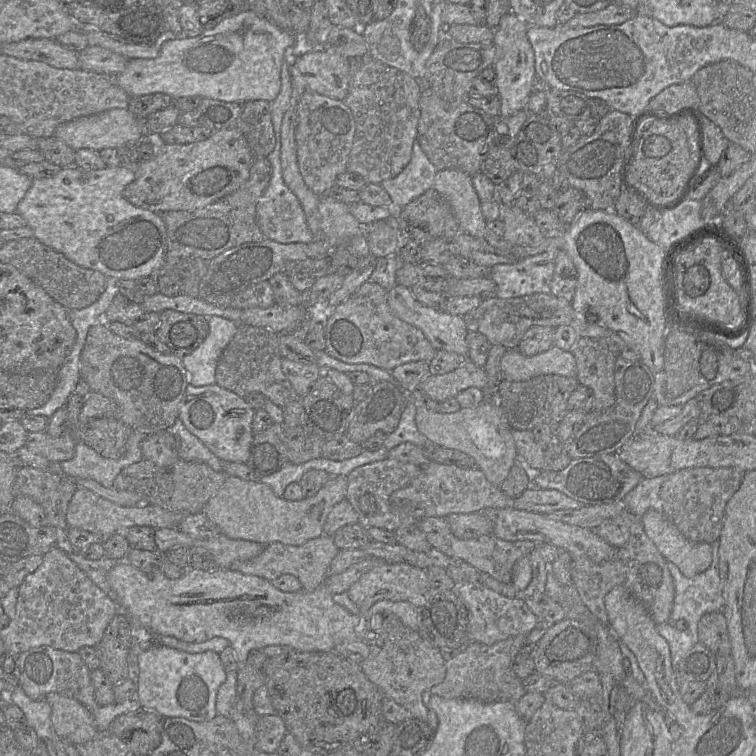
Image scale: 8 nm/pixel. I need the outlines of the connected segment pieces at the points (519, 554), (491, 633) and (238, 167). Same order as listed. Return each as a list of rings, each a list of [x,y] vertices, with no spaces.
[[[429,517],[417,521],[417,527],[425,534],[432,548],[436,548],[449,558],[461,559],[478,571],[490,575],[492,578],[502,582],[512,582],[513,569],[516,562],[528,556],[537,543],[529,540],[506,541],[493,534],[487,534],[474,539],[459,539],[450,529],[446,517]]]
[[[479,581],[457,585],[455,590],[469,608],[469,638],[471,641],[493,645],[517,635],[528,635],[539,621],[523,599],[503,596]]]
[[[235,125],[213,131],[209,138],[188,144],[167,144],[160,139],[157,154],[150,160],[138,162],[136,178],[124,188],[123,196],[137,207],[160,214],[172,210],[194,210],[238,189],[248,179],[254,159],[245,137]]]

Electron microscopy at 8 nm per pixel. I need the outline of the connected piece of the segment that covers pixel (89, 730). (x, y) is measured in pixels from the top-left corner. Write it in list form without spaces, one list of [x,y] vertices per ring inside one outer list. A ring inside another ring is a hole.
[[[56,692],[44,699],[51,707],[51,721],[59,738],[78,745],[95,736],[98,730],[93,712],[81,702]]]

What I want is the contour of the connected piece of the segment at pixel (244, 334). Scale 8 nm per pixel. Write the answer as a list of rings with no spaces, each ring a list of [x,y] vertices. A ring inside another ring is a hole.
[[[239,324],[232,340],[224,349],[216,369],[216,383],[241,397],[260,392],[266,399],[284,408],[300,399],[291,382],[282,370],[280,334],[265,327]]]

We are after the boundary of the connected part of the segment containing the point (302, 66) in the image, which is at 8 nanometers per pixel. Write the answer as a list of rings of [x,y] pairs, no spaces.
[[[311,49],[293,58],[292,78],[303,82],[307,91],[343,100],[349,91],[350,59],[323,49]]]

